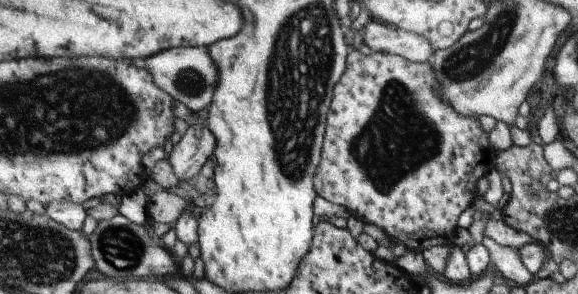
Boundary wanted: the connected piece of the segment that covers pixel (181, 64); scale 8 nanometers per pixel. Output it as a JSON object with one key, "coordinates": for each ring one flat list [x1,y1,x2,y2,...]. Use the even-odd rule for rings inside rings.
{"coordinates":[[172,48,166,52,158,52,142,60,142,69,151,74,151,79,162,92,184,104,192,113,206,108,212,98,212,88,216,84,216,68,206,56,204,48]]}

